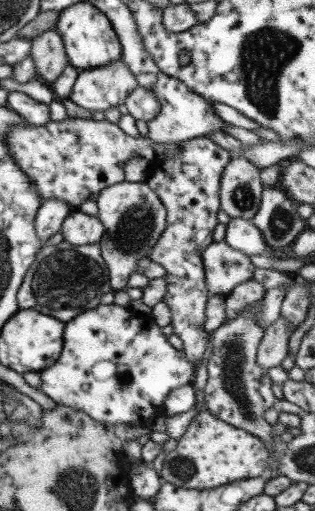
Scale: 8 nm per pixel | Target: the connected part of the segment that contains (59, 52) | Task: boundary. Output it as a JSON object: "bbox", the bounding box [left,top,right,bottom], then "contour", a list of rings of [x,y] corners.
{"bbox":[31,29,70,86],"contour":[[[49,29],[31,40],[31,58],[38,76],[52,86],[70,64],[63,38],[56,29]]]}

